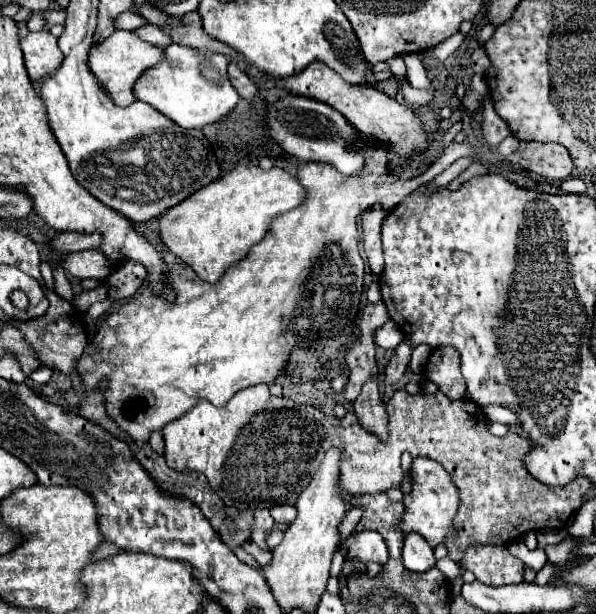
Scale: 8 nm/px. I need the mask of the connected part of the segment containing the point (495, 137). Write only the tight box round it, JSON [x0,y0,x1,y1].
[483,96,511,148]

